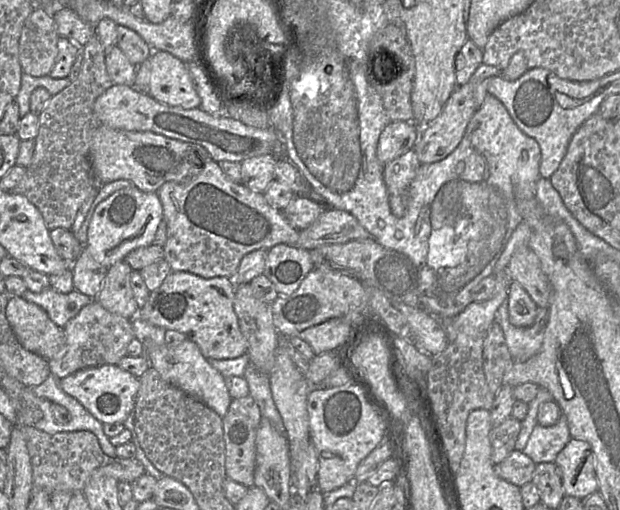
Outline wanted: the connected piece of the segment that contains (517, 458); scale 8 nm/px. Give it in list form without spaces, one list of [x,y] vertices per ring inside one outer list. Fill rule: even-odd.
[[[513,450],[503,461],[494,465],[498,477],[522,486],[532,482],[536,463],[523,451]]]

